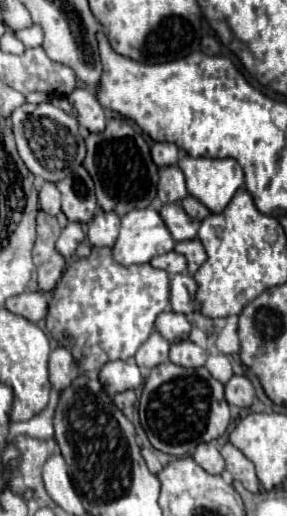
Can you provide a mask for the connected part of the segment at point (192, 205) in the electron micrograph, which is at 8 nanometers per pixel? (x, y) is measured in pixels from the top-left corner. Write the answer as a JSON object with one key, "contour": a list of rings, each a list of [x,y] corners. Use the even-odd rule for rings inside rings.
{"contour":[[[187,195],[187,197],[181,201],[181,205],[183,205],[183,209],[187,211],[187,215],[191,215],[191,217],[197,219],[197,221],[203,221],[203,219],[209,215],[209,209],[207,209],[203,203],[199,203],[195,197],[191,197],[191,195]]]}

